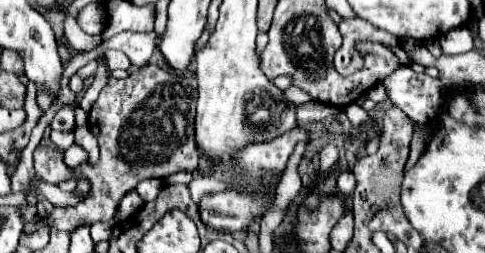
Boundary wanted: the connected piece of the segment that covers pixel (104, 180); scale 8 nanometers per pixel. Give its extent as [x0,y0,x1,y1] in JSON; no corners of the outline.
[33,64,199,232]

